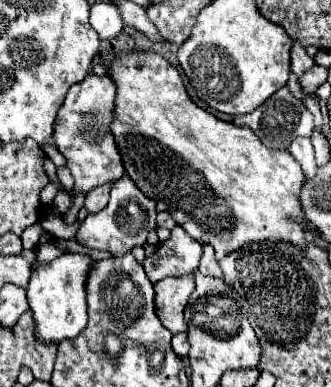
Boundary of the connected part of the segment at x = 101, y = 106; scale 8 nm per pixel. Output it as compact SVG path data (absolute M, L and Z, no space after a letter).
M89 72L85 80L73 84L67 92L67 98L57 114L55 122L55 134L53 140L59 148L59 152L67 158L67 166L75 178L75 194L83 192L87 194L91 188L115 182L125 174L121 156L117 152L113 134L109 130L109 124L113 120L113 100L115 100L115 84L111 78L97 76Z

